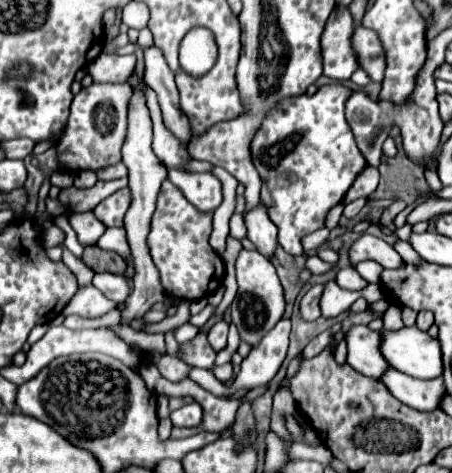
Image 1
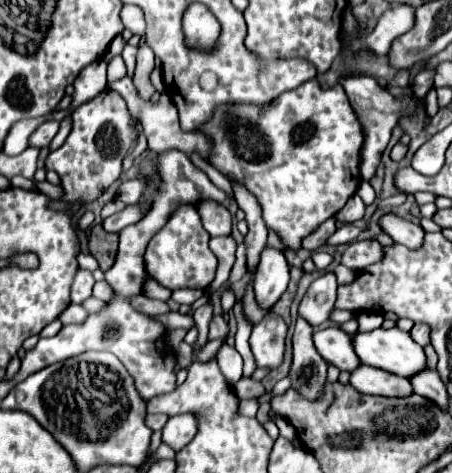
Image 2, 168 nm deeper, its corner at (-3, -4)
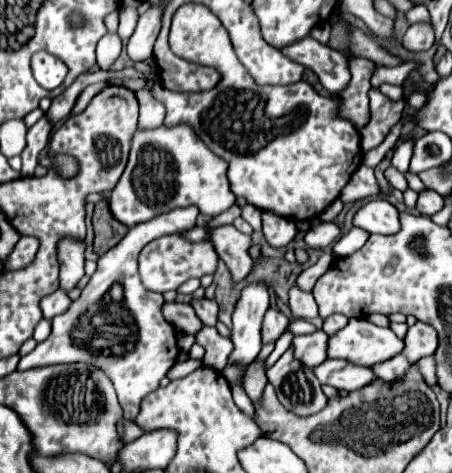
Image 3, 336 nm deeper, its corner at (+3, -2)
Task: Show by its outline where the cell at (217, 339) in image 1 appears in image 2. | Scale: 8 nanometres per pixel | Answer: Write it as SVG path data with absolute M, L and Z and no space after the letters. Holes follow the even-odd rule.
M214 316L212 322L210 322L210 340L218 340L218 338L226 338L230 332L230 326L228 322L222 318L222 316Z

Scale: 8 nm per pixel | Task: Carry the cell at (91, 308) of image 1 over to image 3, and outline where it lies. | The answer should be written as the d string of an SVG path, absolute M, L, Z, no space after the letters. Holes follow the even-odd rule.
M60 238L58 242L60 288L72 290L76 282L84 276L84 250L86 250L86 240Z

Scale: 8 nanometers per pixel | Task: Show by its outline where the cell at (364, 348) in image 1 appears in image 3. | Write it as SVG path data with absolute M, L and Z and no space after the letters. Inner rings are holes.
M316 330L314 334L308 336L292 338L294 358L298 358L308 368L314 368L326 360L326 346L328 346L328 336L322 330Z

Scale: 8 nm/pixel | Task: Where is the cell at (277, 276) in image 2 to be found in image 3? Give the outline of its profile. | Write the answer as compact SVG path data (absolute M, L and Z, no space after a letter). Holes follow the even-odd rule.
M262 282L248 284L242 290L242 296L232 314L230 340L234 344L234 350L228 356L228 364L240 362L248 366L256 360L262 348L260 326L262 326L262 318L268 306L270 306L270 294Z

